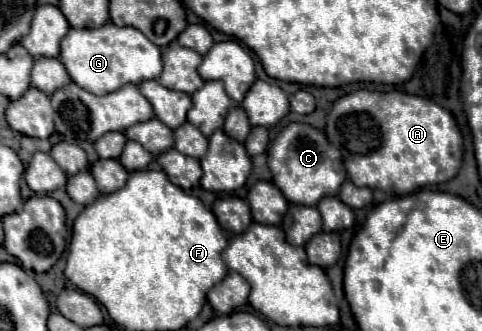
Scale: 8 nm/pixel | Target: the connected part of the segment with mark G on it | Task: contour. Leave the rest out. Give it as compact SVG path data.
M106 22L100 28L70 28L62 40L60 60L70 78L92 94L108 94L124 84L140 84L146 78L158 78L162 72L160 48L136 28L120 28Z

